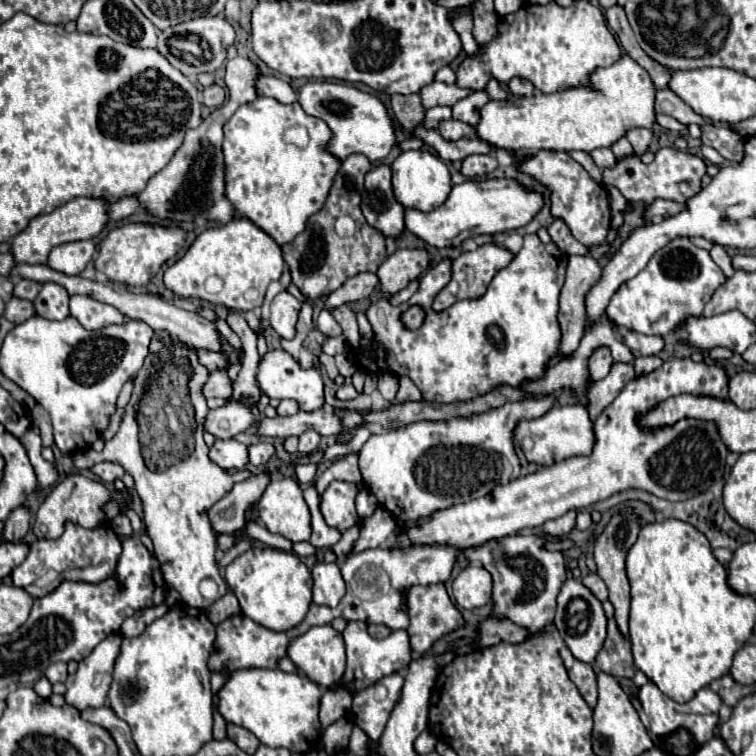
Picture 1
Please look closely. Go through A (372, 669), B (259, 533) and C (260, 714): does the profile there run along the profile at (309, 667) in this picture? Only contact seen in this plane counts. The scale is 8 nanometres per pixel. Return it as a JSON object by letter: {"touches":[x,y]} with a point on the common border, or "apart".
{"A":{"touches":[345,657]},"B":"apart","C":{"touches":[311,680]}}

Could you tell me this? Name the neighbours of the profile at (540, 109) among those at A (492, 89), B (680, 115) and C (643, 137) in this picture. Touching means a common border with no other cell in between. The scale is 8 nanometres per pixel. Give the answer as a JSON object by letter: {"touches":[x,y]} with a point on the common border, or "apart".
{"A":{"touches":[498,99]},"B":{"touches":[653,102]},"C":{"touches":[638,127]}}

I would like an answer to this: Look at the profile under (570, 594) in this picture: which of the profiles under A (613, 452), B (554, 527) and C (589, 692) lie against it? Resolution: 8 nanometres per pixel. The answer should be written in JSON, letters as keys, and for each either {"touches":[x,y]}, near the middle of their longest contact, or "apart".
{"A":"apart","B":"apart","C":{"touches":[577,658]}}

